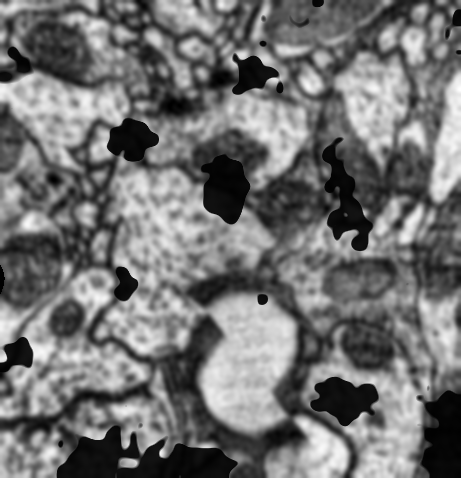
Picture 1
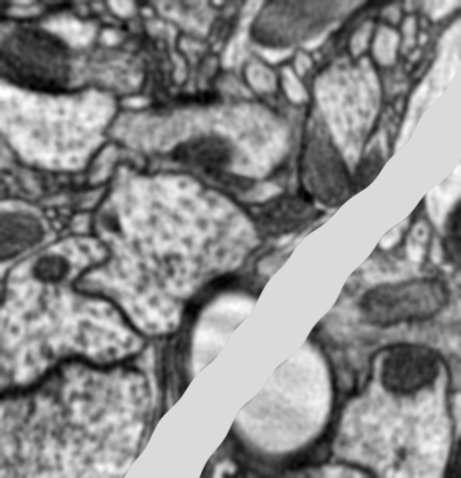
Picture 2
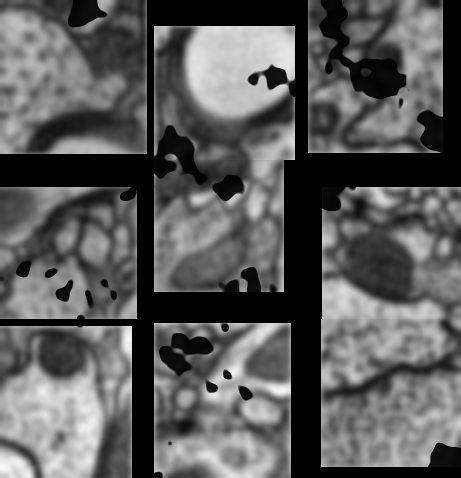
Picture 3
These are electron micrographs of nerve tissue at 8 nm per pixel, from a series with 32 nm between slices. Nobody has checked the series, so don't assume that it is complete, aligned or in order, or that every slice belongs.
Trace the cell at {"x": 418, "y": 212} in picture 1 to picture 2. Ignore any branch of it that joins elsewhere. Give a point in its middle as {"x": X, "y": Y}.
{"x": 416, "y": 247}

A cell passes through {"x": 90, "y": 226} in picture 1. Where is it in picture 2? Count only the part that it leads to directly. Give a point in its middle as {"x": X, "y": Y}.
{"x": 58, "y": 200}

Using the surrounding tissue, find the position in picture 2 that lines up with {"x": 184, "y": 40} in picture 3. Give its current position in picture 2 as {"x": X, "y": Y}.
{"x": 191, "y": 324}

